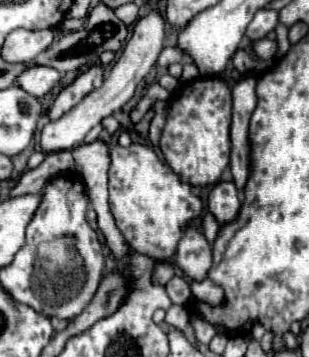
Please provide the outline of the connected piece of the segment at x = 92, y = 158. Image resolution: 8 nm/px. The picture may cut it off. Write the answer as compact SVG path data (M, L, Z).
M97 138L91 144L83 144L79 148L73 148L75 158L75 170L81 176L81 180L87 186L87 194L91 198L91 206L97 212L97 224L107 238L109 248L115 256L125 256L129 252L129 246L125 238L119 234L115 220L111 218L109 202L107 202L107 172L111 164L107 142Z

